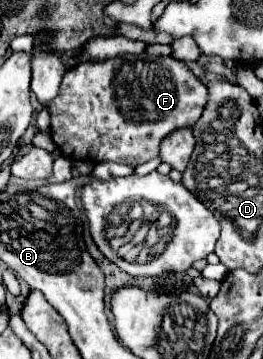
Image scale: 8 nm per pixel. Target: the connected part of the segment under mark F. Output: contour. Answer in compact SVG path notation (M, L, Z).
M122 54L102 62L82 62L70 68L60 84L60 92L46 106L52 118L50 136L62 156L86 162L128 162L130 166L144 164L156 158L160 142L176 128L196 124L208 100L206 86L188 70L188 66L172 56Z

